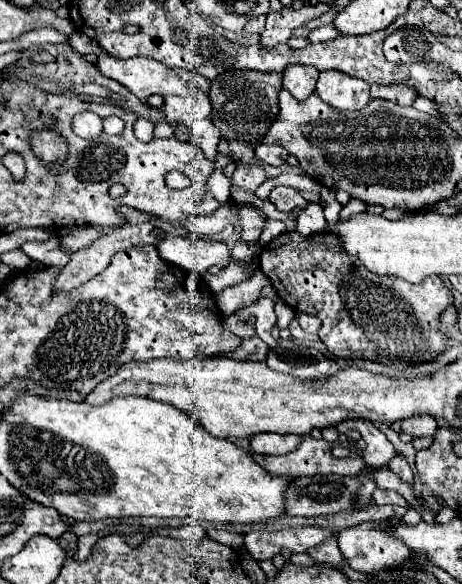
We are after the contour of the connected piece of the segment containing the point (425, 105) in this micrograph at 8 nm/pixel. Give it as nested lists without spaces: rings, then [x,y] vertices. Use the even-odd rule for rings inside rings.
[[[421,95],[413,101],[413,107],[419,109],[419,111],[425,111],[425,113],[429,113],[429,115],[439,115],[439,107],[437,107],[437,103],[433,103],[431,99],[421,97]]]

